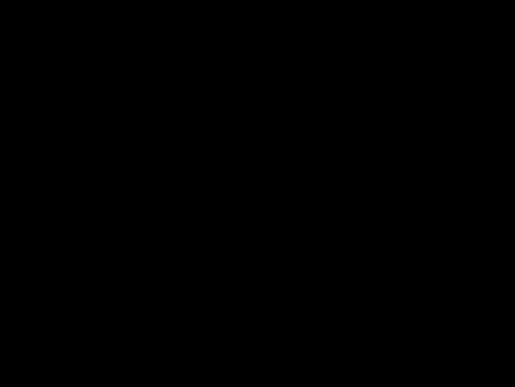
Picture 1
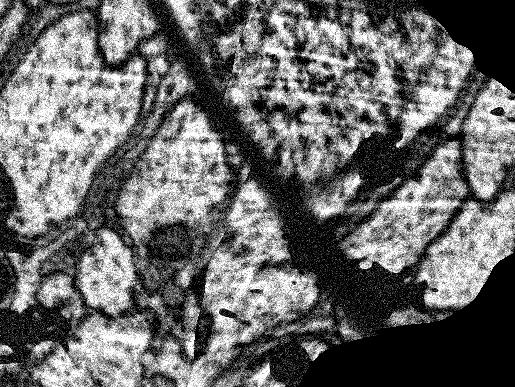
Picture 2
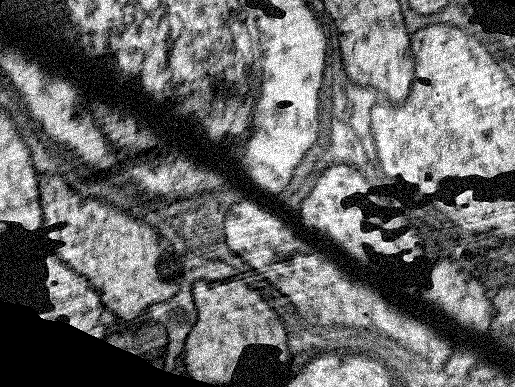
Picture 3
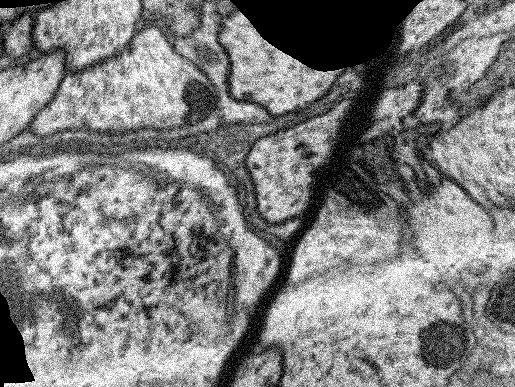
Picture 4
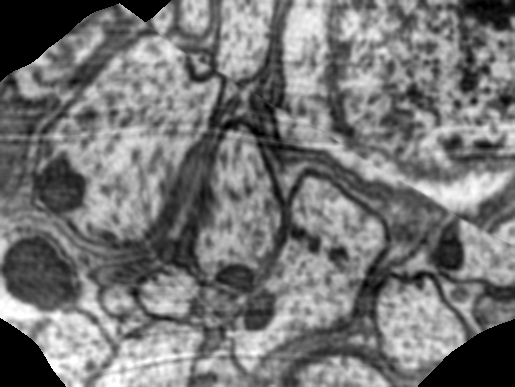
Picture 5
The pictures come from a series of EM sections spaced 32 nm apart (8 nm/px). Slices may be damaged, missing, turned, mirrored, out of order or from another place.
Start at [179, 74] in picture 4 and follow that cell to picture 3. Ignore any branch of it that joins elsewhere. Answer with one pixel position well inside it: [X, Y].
[129, 266]

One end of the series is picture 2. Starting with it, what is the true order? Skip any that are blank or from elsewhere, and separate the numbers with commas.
2, 3, 4, 5

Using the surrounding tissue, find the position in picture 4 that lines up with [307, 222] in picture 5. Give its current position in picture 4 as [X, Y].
[301, 192]

